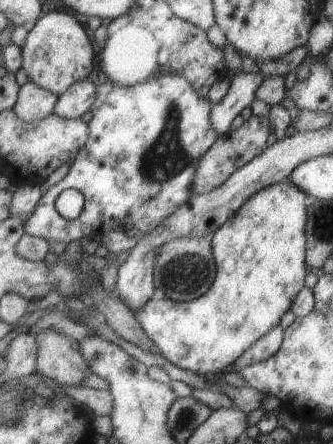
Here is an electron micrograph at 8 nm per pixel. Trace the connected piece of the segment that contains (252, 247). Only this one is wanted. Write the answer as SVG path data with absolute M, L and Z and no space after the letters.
M289 181L280 182L266 189L256 192L237 210L237 213L227 219L221 227L217 228L212 238L212 252L217 266L217 275L209 291L203 296L189 302L176 302L166 297L164 299L149 299L142 308L135 310L134 319L139 323L142 331L149 337L151 343L157 351L163 355L170 363L173 363L180 369L194 372L195 374L205 375L217 374L227 371L228 367L241 358L241 355L254 345L263 335L266 335L273 327L280 325L282 316L291 309L295 296L305 287L305 278L308 274L309 267L306 262L307 240L306 240L306 223L307 207L311 198Z

